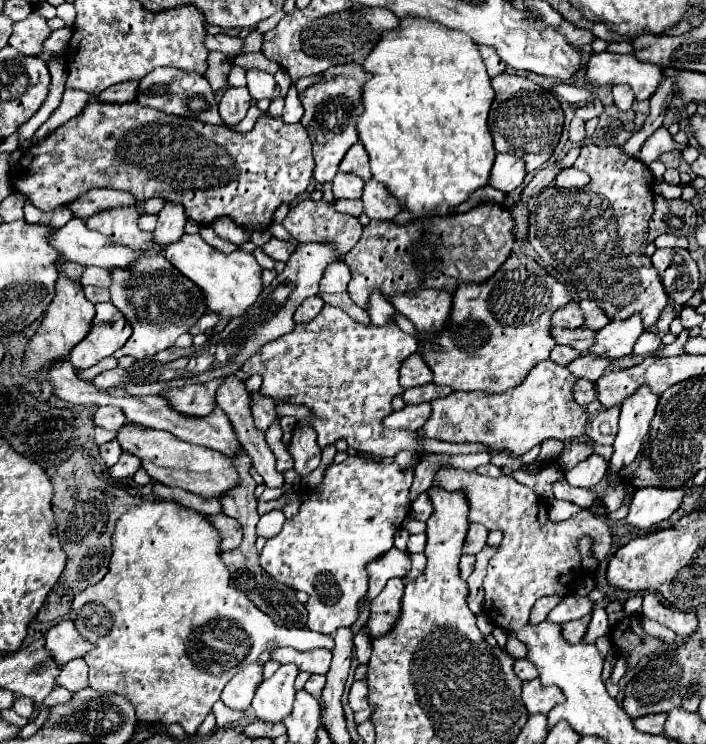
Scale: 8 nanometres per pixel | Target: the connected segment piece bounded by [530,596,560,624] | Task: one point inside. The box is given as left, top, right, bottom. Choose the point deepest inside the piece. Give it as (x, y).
(544, 605)

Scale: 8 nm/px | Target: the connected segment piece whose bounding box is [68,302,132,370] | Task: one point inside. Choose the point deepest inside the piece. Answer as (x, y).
(110, 331)

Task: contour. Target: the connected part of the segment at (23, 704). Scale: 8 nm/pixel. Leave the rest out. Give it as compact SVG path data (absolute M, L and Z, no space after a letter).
M18 698L18 700L14 702L14 710L16 710L18 716L30 716L30 714L34 712L34 704L32 704L32 700L28 700L28 698Z

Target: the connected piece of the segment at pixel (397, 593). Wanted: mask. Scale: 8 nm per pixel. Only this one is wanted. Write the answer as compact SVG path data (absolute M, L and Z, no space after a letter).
M392 578L388 580L388 584L384 586L384 590L372 600L372 612L368 618L368 628L370 628L370 636L378 638L382 634L386 634L398 620L400 616L400 600L404 594L404 580L402 578Z

